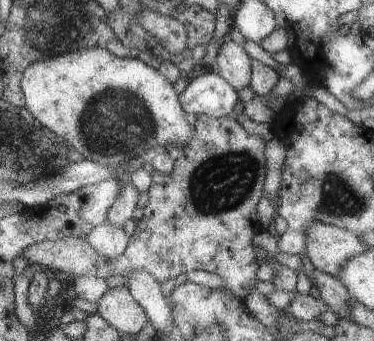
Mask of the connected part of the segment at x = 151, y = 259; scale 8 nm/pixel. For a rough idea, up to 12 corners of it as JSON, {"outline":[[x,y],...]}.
{"outline":[[192,118],[123,252],[63,237],[19,253],[59,276],[205,271],[238,300],[259,281],[269,144]]}

